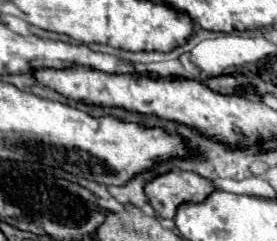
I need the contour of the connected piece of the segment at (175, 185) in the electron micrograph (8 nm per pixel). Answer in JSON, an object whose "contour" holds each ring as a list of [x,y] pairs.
{"contour":[[[172,170],[156,176],[144,186],[144,194],[150,206],[162,218],[174,218],[176,208],[182,202],[202,202],[212,192],[212,186],[206,178],[196,172]]]}

